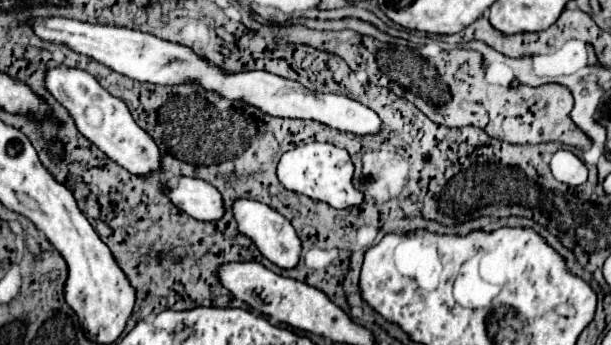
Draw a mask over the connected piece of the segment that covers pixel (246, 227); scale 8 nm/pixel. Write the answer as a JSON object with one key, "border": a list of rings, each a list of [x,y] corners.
{"border":[[[240,199],[234,203],[234,217],[238,221],[238,229],[240,233],[248,235],[254,245],[258,247],[258,251],[272,261],[274,265],[282,267],[282,269],[294,269],[300,263],[300,253],[302,253],[302,243],[300,237],[296,235],[294,227],[290,225],[290,221],[286,221],[280,213],[276,213],[274,209],[270,209],[268,205],[260,203],[260,201],[252,201],[252,199]]]}

